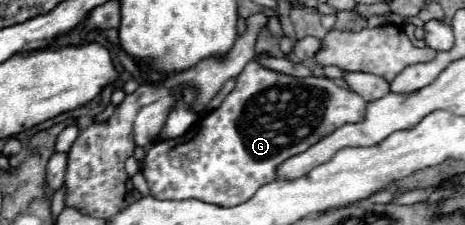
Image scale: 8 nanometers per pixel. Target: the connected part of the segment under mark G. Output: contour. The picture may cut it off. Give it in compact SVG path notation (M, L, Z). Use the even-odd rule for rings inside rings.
M249 61L249 63L245 65L245 69L241 71L241 75L237 77L235 89L223 99L223 103L221 103L215 111L207 113L201 121L197 121L183 137L165 139L165 141L157 141L157 143L151 145L151 149L147 151L145 161L143 161L143 175L145 175L147 183L149 183L151 197L155 197L155 199L199 199L199 201L215 203L215 205L223 205L223 207L227 207L227 205L237 205L237 203L245 203L245 199L251 199L253 193L255 193L261 185L271 183L271 181L277 179L275 169L277 169L279 163L283 163L283 161L285 161L287 157L291 157L291 155L303 153L305 149L309 149L311 145L315 145L319 139L323 139L325 135L333 133L333 131L339 129L341 125L363 121L363 119L365 119L365 107L367 107L367 101L365 101L361 95L357 95L357 93L351 91L351 89L345 89L345 87L337 85L337 83L335 83L333 79L329 79L329 77L315 77L315 75L311 75L311 77L291 77L291 75L285 75L285 73L269 71L269 69L261 67L257 61ZM301 125L307 125L307 127L309 127L309 133L307 133L305 137L299 137L299 133L297 133L297 129L301 129Z

